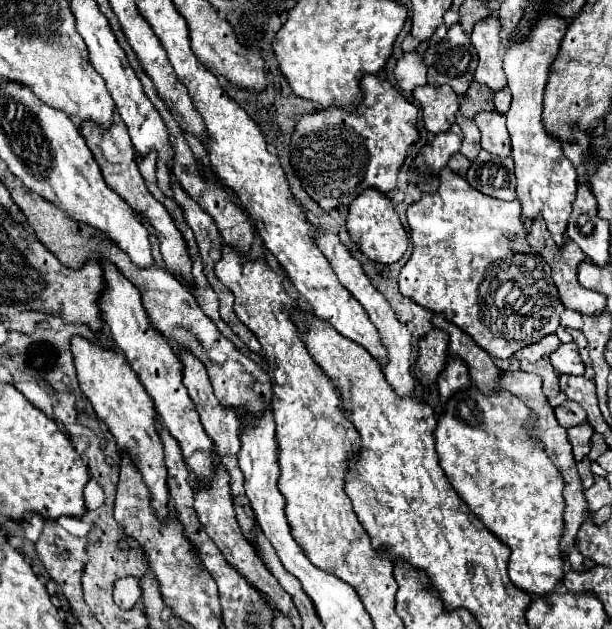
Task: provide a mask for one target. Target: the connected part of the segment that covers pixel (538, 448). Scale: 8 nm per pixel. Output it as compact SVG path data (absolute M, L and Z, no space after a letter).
M469 387L463 391L457 391L449 401L447 401L447 409L443 419L439 421L437 429L435 429L435 443L437 443L437 453L439 453L439 461L443 471L447 473L447 477L451 479L451 485L455 487L455 491L459 493L459 497L463 497L463 501L469 505L469 509L485 523L485 527L495 533L509 549L511 549L511 559L509 559L509 577L513 581L515 587L533 593L533 595L547 595L553 593L555 587L563 581L565 577L565 555L561 551L561 537L565 531L565 521L563 521L563 513L565 513L565 501L563 501L563 477L559 473L559 469L555 469L555 463L551 463L551 457L547 457L547 451L543 449L543 443L533 437L527 429L527 425L535 423L535 415L531 413L531 409L527 409L527 405L523 405L523 401L519 401L515 395L511 395L509 391L503 393L493 393L489 397L485 397L483 393L479 393L479 389Z

